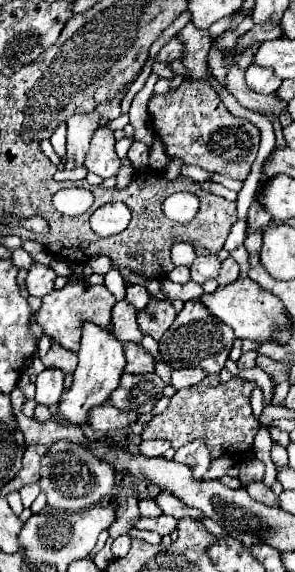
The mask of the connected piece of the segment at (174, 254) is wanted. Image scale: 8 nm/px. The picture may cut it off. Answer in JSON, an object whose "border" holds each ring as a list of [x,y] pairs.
{"border":[[[175,243],[171,247],[171,259],[175,265],[191,265],[195,259],[195,247],[191,243]]]}

